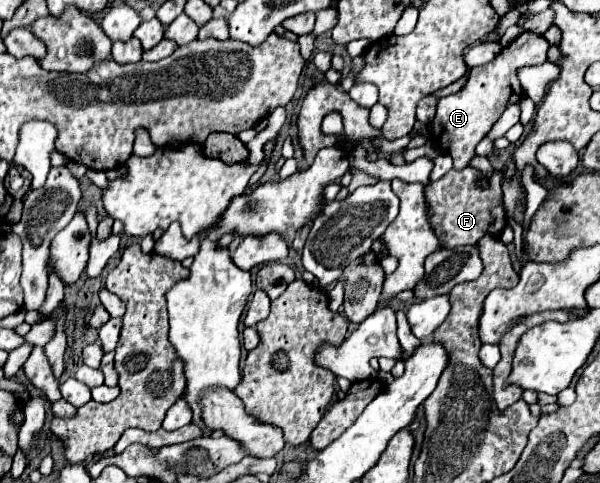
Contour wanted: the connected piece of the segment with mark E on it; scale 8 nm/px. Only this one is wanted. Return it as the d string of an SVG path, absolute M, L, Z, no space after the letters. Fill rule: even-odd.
M525 31L511 45L507 45L495 59L491 59L481 67L473 67L463 89L439 99L437 115L431 121L431 141L439 147L441 153L445 145L445 153L453 157L455 169L465 169L469 165L471 157L475 155L475 145L491 131L495 121L509 105L511 95L513 93L519 93L519 97L525 95L517 81L517 69L525 65L545 63L547 49L549 49L549 43L545 37Z

